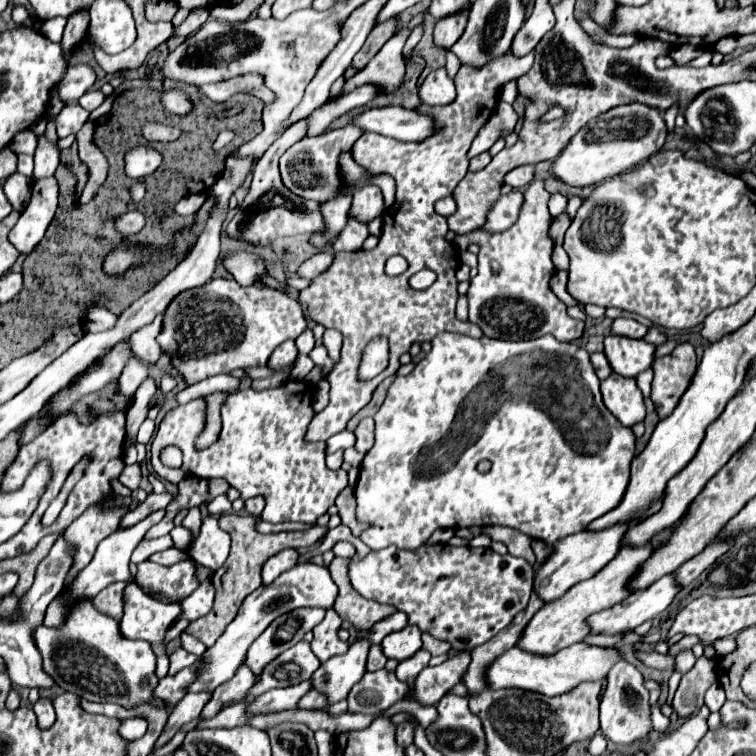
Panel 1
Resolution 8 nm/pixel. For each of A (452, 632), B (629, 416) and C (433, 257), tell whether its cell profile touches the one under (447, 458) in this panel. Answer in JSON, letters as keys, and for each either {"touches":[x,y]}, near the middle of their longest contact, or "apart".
{"A":{"touches":[398,547]},"B":{"touches":[610,411]},"C":{"touches":[458,333]}}

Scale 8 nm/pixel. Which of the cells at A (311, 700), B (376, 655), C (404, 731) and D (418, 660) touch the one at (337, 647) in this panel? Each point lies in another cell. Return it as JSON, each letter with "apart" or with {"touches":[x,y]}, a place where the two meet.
{"A":"apart","B":"apart","C":"apart","D":"apart"}

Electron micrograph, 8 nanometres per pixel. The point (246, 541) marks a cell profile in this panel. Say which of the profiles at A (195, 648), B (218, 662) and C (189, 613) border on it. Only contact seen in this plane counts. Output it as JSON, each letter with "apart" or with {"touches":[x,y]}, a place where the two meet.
{"A":{"touches":[197,638]},"B":{"touches":[235,617]},"C":{"touches":[212,604]}}

